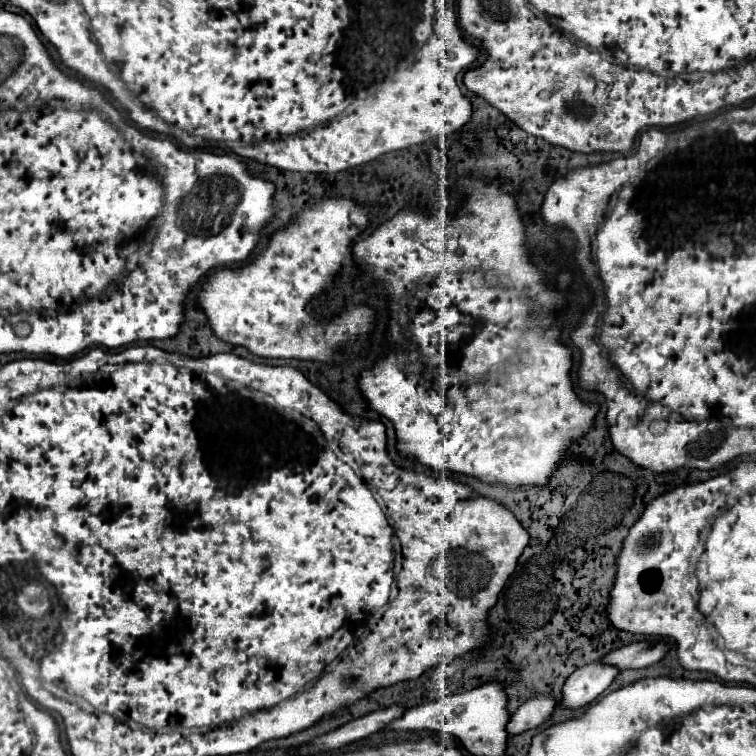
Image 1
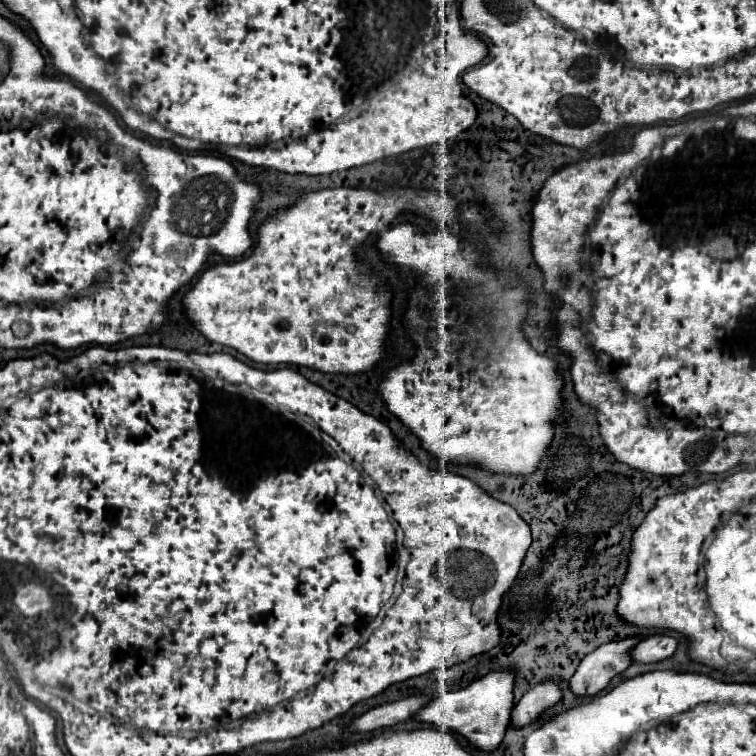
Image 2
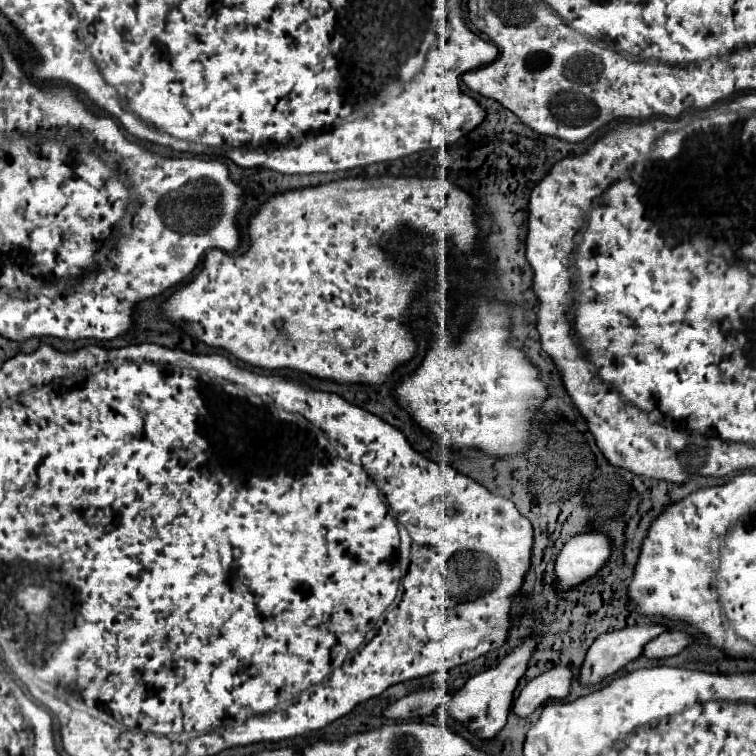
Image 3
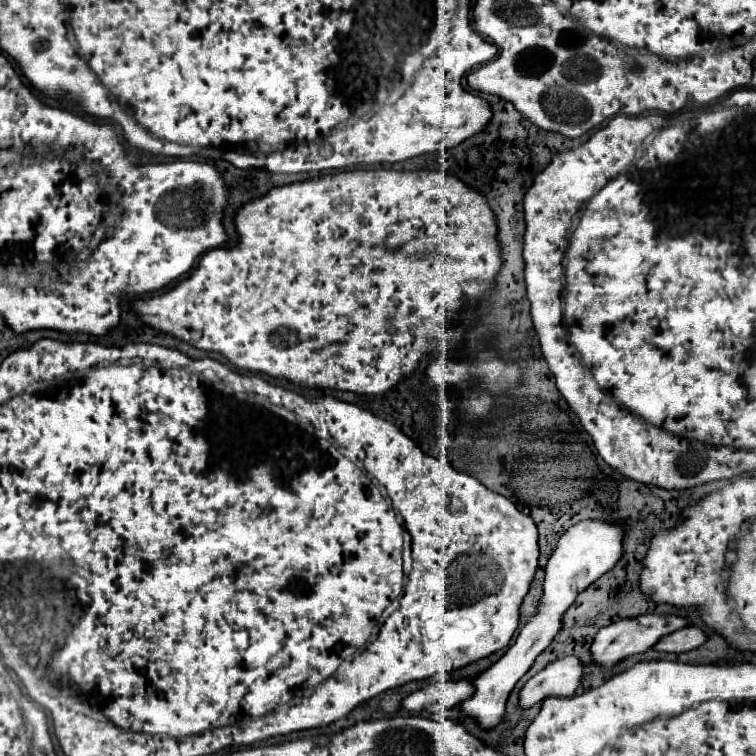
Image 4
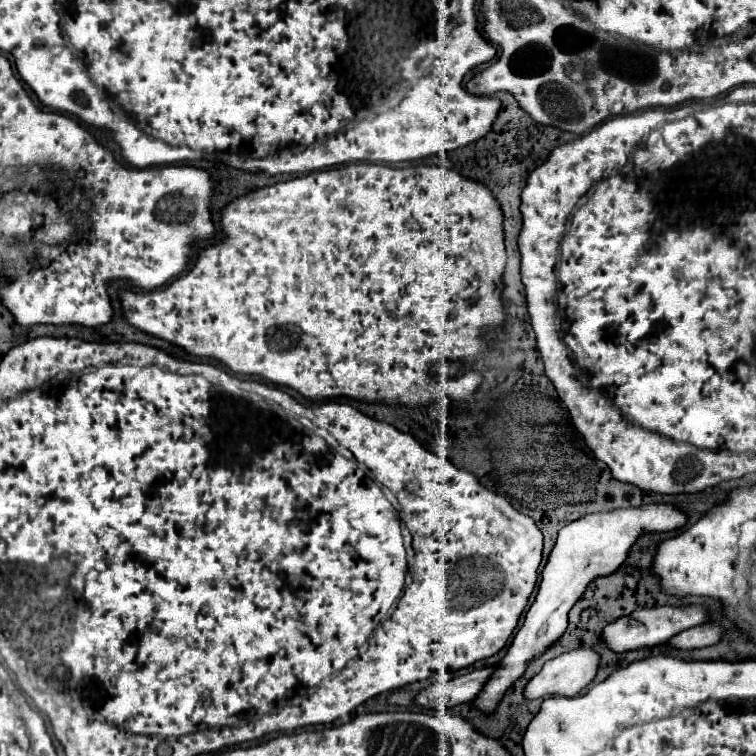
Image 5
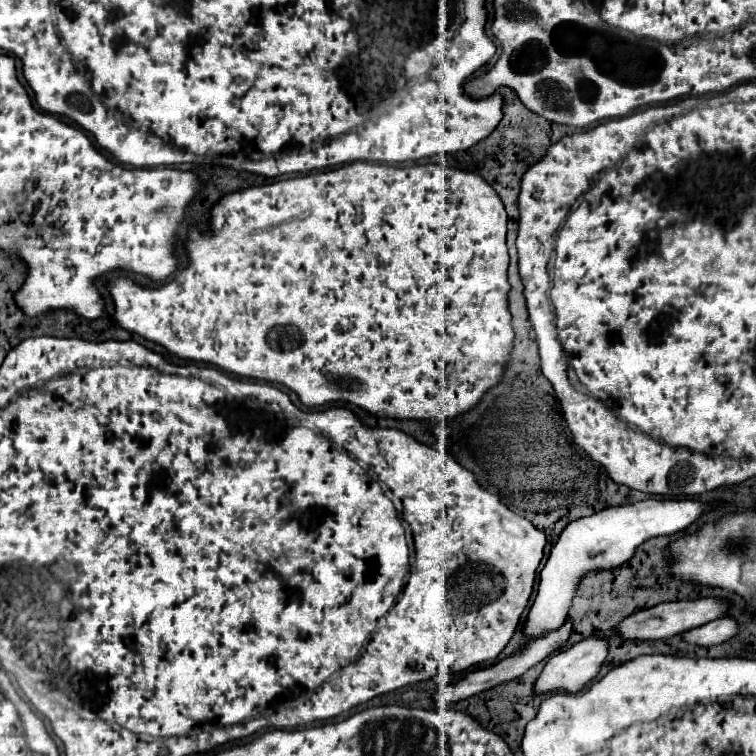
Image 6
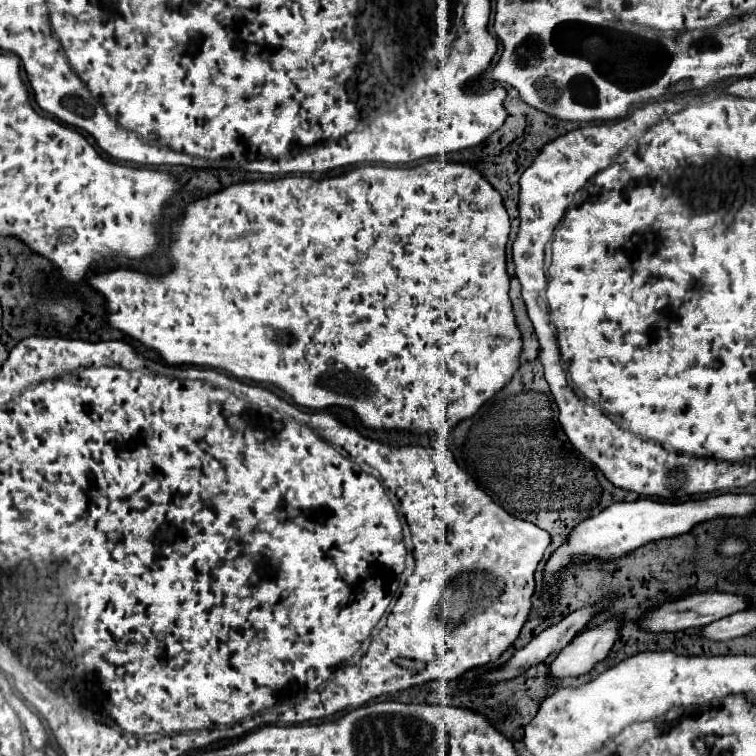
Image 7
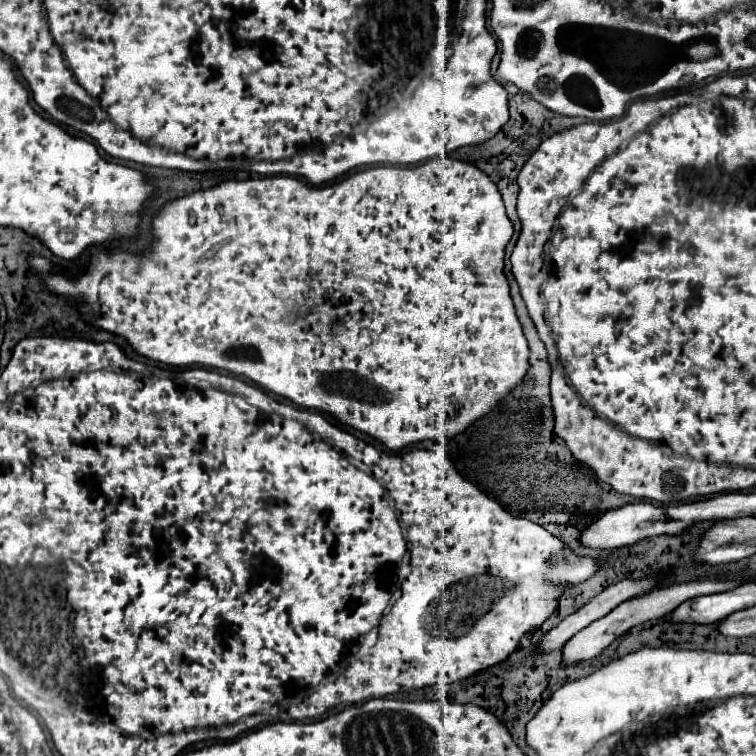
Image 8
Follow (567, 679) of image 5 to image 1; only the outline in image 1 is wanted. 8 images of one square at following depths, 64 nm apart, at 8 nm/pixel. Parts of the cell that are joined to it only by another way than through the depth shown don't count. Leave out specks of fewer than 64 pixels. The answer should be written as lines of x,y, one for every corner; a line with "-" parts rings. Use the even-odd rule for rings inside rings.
534,696
528,700
524,706
520,706
512,716
506,726
506,732
516,736
526,730
538,728
540,724
548,722
552,710
554,710
554,696

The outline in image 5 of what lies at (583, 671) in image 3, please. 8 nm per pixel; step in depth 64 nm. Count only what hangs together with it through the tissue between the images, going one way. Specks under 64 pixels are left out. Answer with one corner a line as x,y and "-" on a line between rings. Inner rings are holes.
654,606
654,608
644,608
638,612
632,612
628,616
622,616
620,620
608,624
604,632
600,634
602,640
606,642
608,650
614,654
630,652
630,650
640,650
640,648
652,648
658,644
664,644
670,640
674,634
688,630
692,626
698,626
706,620
706,612
702,606
686,606
686,608
676,608
676,606

